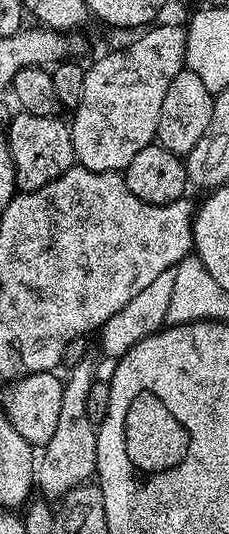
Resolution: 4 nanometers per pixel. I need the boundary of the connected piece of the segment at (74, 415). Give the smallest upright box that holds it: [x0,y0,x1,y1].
[35,358,97,498]

